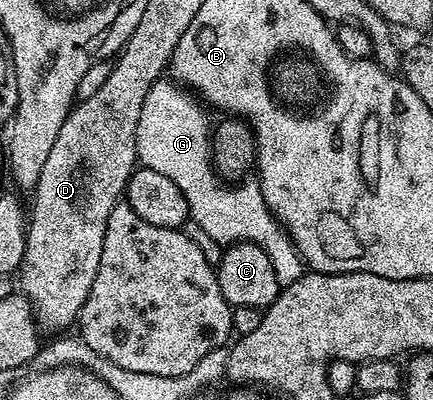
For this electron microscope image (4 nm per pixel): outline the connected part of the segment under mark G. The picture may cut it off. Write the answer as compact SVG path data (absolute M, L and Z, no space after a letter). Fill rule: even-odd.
M171 79L155 81L149 87L149 95L145 95L145 103L141 103L141 117L137 119L138 164L167 175L181 189L190 213L182 231L201 247L211 265L218 266L223 247L251 241L269 255L280 286L293 283L303 276L305 266L295 251L295 244L269 211L258 180L225 183L211 165L213 121L207 118L206 112L204 102L194 92Z

